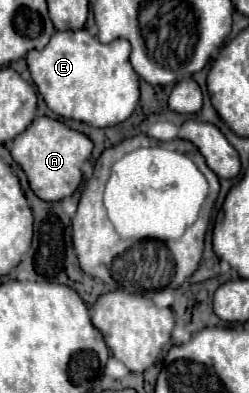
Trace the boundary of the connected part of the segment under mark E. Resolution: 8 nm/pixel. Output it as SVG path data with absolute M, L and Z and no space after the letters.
M78 29L78 31L56 31L50 43L42 51L38 49L30 51L26 55L26 61L28 61L32 81L36 83L46 105L56 115L66 119L78 119L94 127L110 127L128 119L138 105L138 97L140 97L138 75L132 69L128 55L130 55L130 41L116 39L112 43L100 43L98 37L90 35L86 29Z

